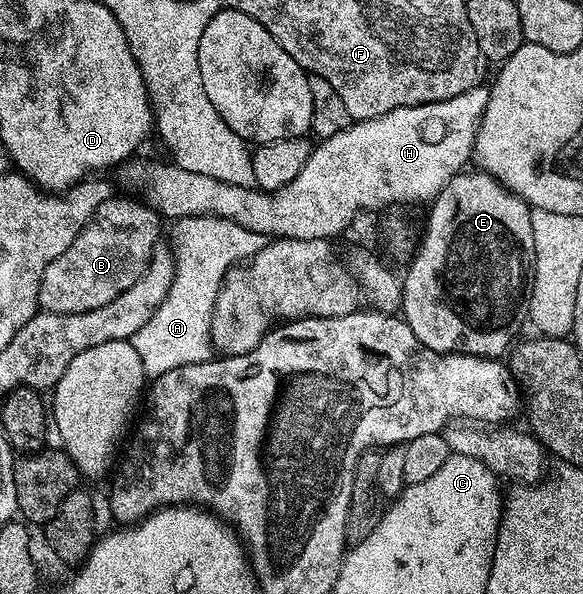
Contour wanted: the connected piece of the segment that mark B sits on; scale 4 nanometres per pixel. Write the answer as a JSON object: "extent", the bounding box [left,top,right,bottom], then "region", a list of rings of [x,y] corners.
{"extent":[39,201,161,313],"region":[[[106,201],[77,239],[45,267],[39,284],[39,309],[48,313],[80,313],[113,303],[117,295],[137,283],[151,262],[153,251],[161,241],[159,221],[160,214],[146,203]]]}

